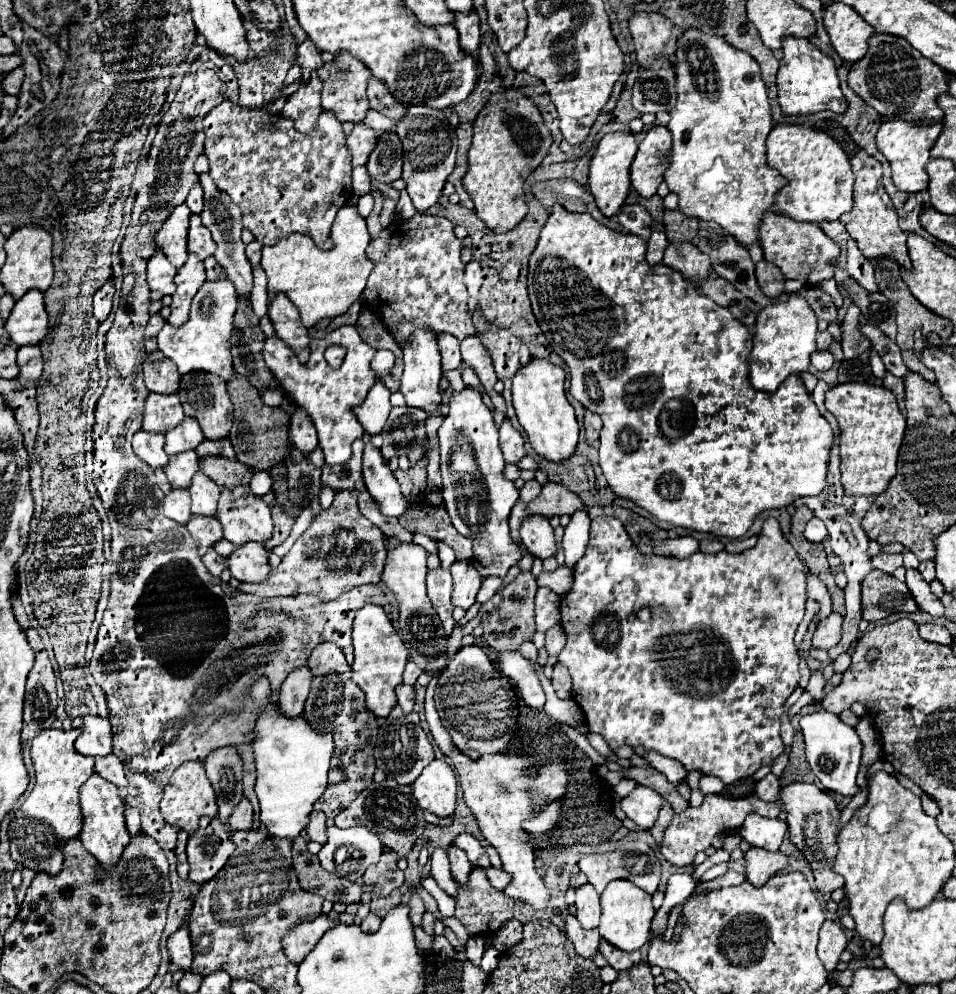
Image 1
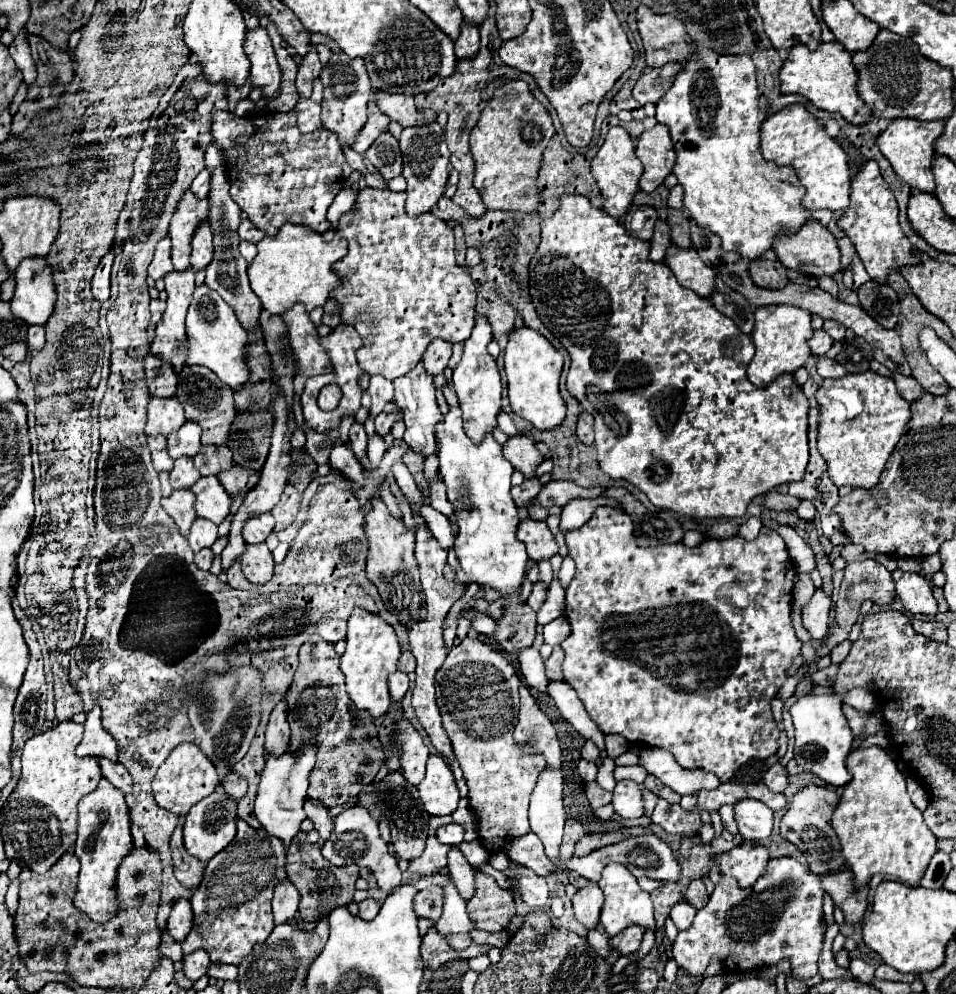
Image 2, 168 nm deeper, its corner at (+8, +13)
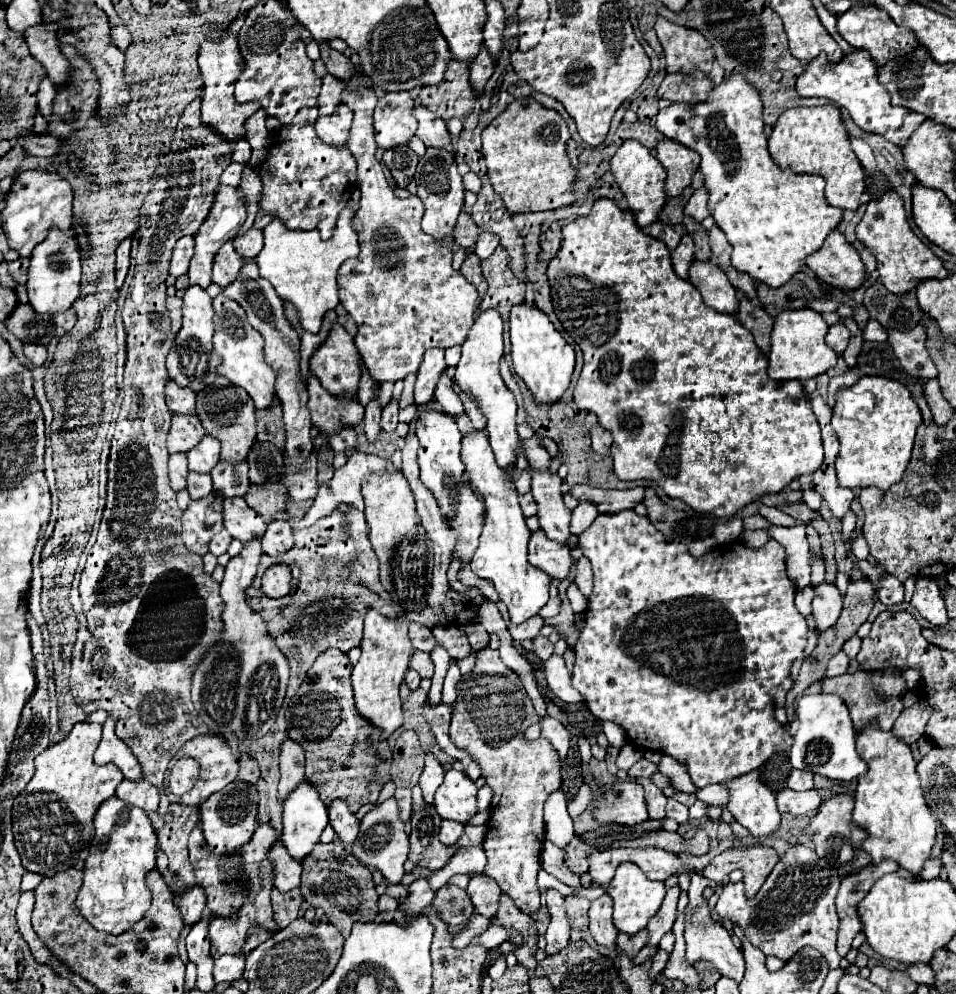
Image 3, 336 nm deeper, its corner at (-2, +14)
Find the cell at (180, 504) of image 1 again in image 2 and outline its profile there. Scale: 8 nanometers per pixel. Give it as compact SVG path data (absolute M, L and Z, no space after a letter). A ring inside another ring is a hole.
M189 489L173 491L173 495L163 499L161 505L175 519L181 535L187 537L193 519L197 519L197 513L195 513L195 495Z

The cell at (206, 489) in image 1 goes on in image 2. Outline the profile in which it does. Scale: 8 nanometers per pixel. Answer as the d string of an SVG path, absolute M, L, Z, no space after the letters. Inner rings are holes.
M201 477L191 491L197 497L195 509L199 517L221 525L231 513L231 495L223 489L217 477Z

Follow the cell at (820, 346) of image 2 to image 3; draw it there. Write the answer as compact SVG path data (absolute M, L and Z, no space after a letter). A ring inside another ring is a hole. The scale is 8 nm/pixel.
M837 322L833 326L829 326L829 332L825 336L825 342L829 348L833 348L837 354L843 354L843 350L847 348L847 342L849 342L849 330L845 328L843 322Z

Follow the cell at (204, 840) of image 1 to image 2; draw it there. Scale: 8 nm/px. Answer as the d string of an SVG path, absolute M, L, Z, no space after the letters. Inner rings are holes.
M219 785L215 793L199 801L191 807L191 811L185 817L183 825L183 837L185 837L185 849L197 857L199 861L209 861L213 855L223 851L237 833L237 801L233 801L231 795L223 793L223 787Z

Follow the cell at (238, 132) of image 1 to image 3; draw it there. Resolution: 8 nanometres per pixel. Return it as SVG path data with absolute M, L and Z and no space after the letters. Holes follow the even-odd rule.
M285 124L273 134L273 146L267 160L261 162L259 176L263 190L259 206L263 212L279 218L289 230L317 228L321 238L329 240L335 232L339 212L357 186L355 168L353 154L345 146L327 146L321 142L311 124Z

